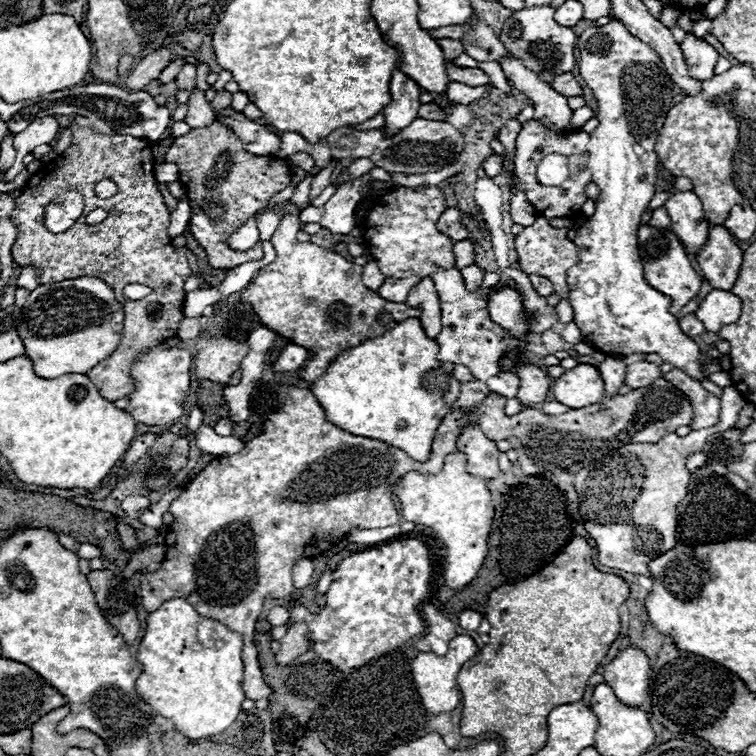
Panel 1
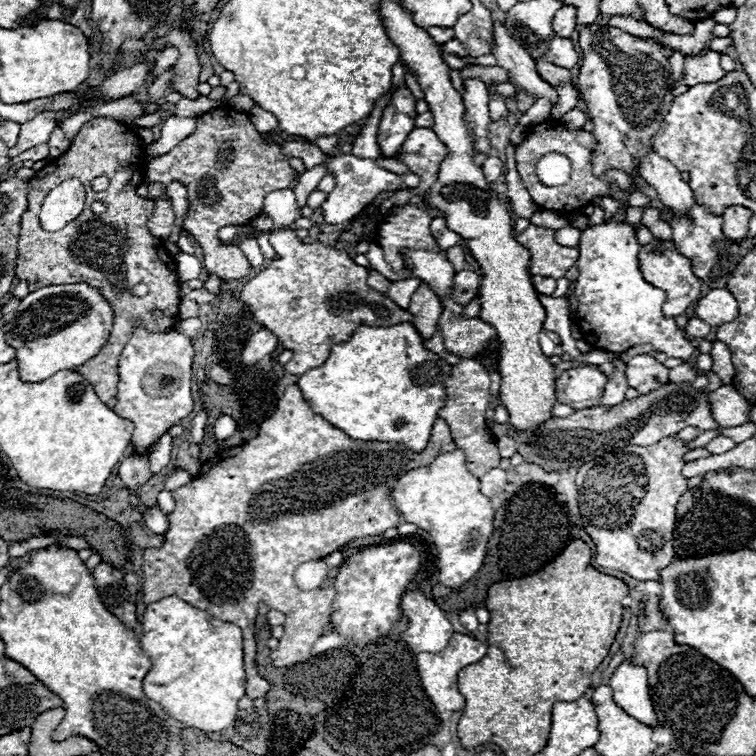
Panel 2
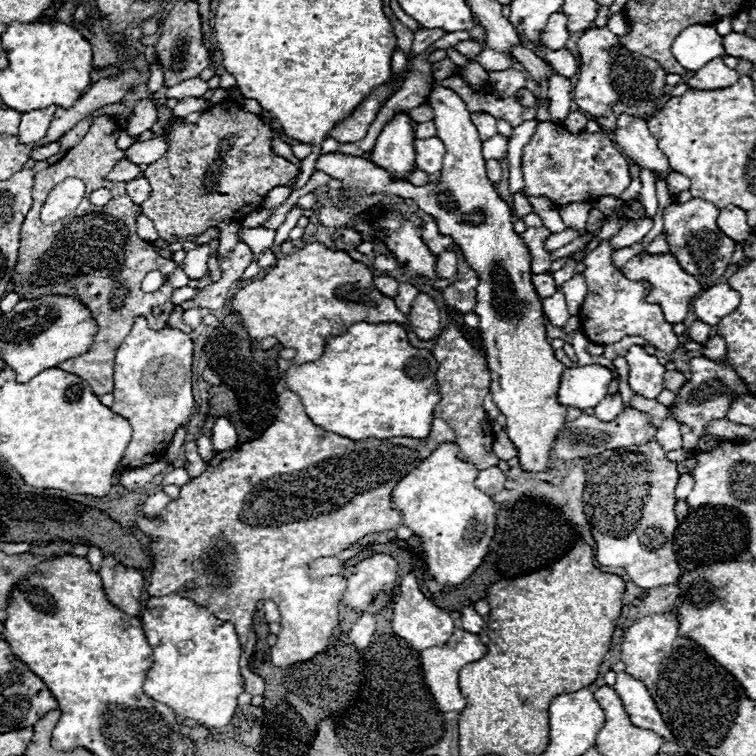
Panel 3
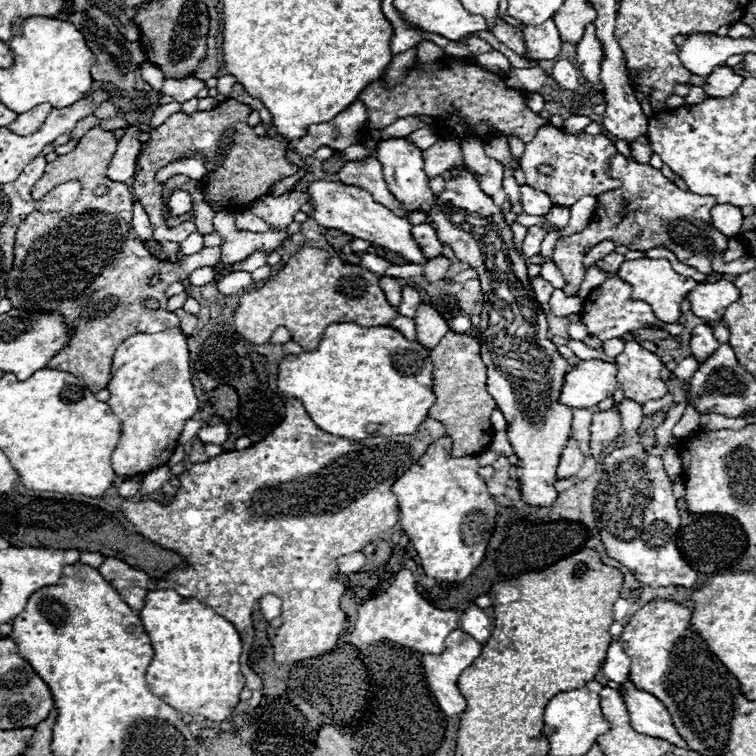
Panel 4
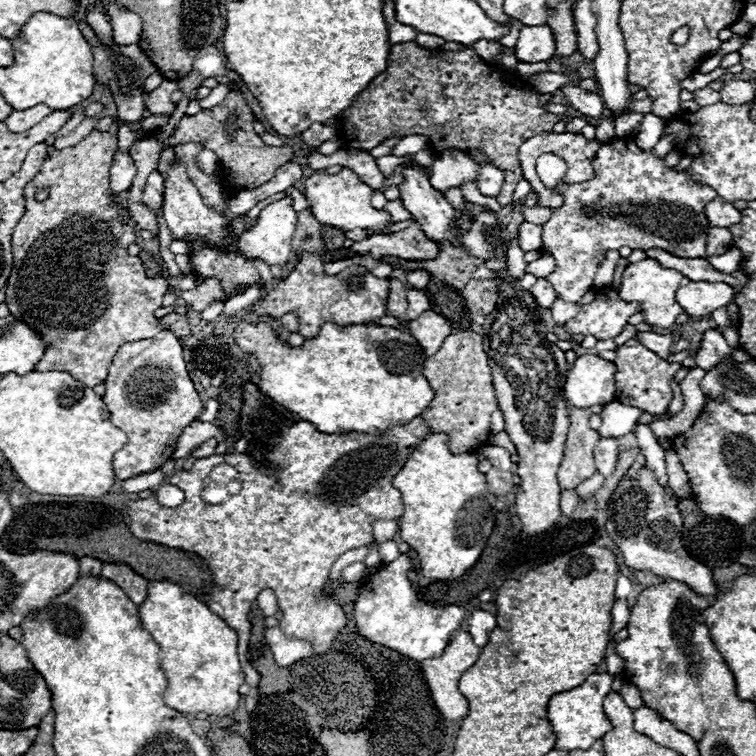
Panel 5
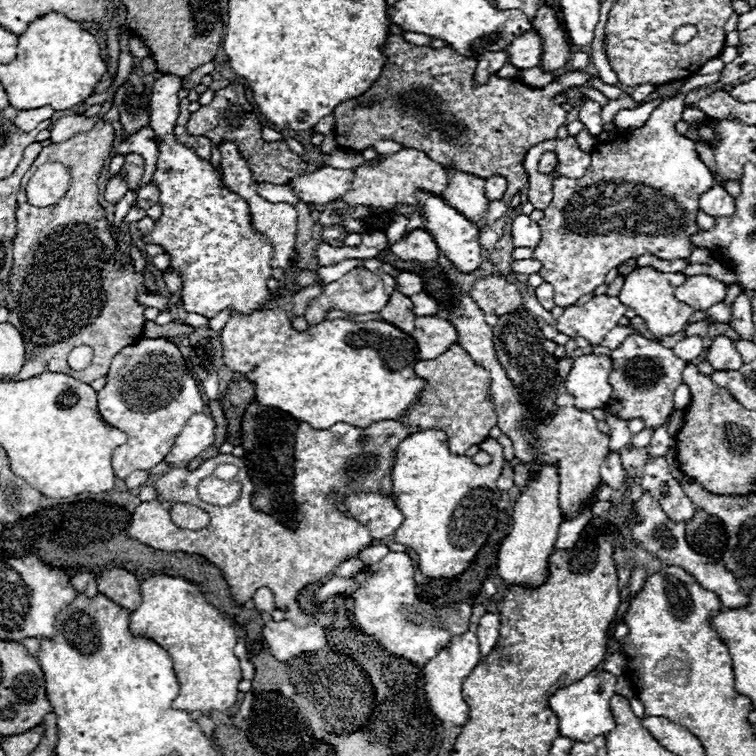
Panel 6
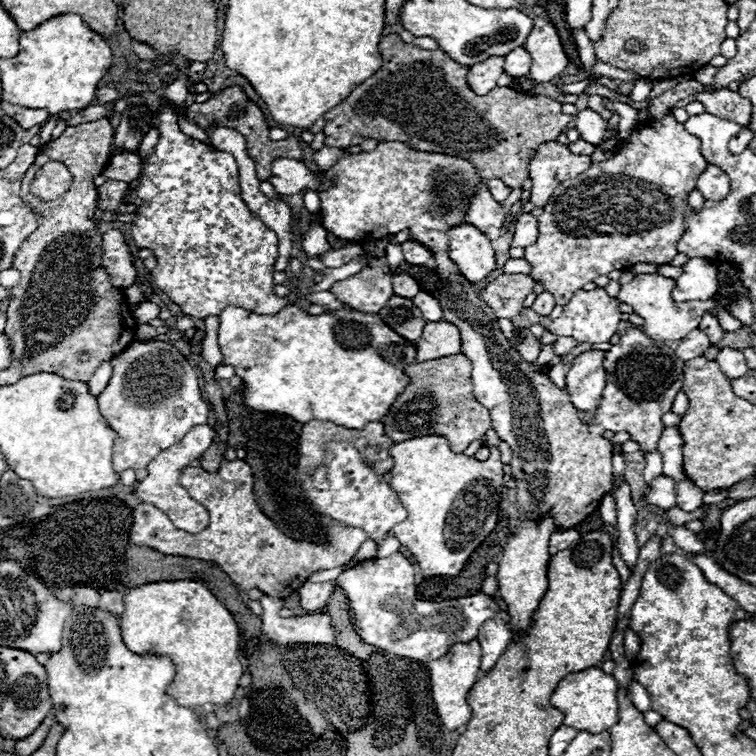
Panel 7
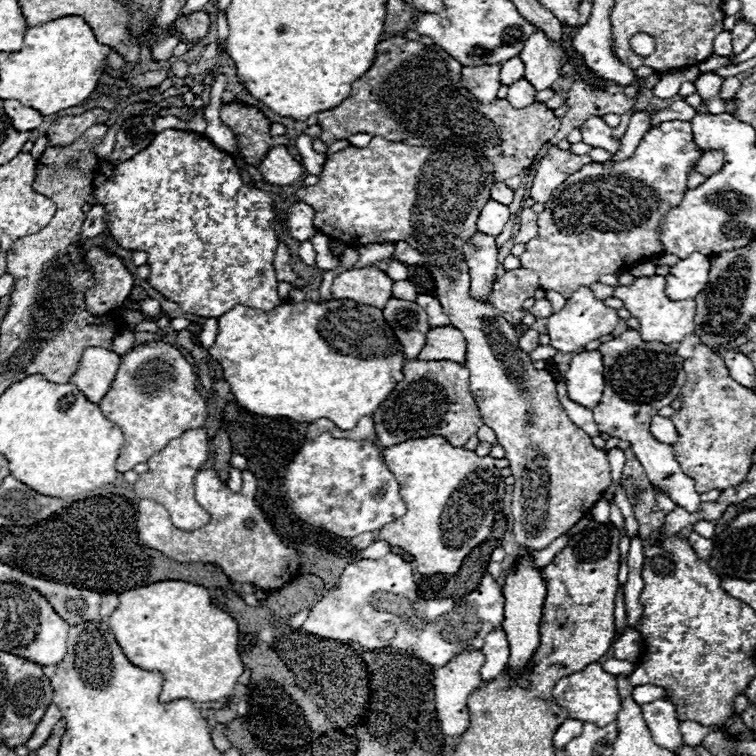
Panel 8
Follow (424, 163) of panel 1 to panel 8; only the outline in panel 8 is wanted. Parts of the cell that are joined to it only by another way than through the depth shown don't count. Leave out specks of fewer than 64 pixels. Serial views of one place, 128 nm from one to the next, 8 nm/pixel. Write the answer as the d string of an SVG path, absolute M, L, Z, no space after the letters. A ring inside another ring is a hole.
M488 200L488 204L484 206L484 210L480 212L478 232L496 238L504 230L508 218L510 218L508 206L504 206L504 204L496 202L496 200Z

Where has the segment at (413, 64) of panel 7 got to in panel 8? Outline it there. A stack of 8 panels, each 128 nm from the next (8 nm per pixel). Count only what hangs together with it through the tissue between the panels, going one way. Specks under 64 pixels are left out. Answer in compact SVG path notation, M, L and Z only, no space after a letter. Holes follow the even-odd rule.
M400 36L382 40L376 48L376 60L372 68L352 84L348 100L318 116L318 124L322 126L320 140L332 144L336 140L348 138L350 134L368 132L372 136L382 136L392 142L408 142L412 146L440 146L440 144L458 144L462 138L474 134L474 146L484 148L484 154L488 156L488 160L492 160L494 176L498 180L522 174L534 162L536 152L558 132L560 120L542 102L534 102L522 110L512 108L506 98L496 98L496 102L492 104L480 104L462 86L460 72L462 64L436 44L426 46L422 42L406 40Z

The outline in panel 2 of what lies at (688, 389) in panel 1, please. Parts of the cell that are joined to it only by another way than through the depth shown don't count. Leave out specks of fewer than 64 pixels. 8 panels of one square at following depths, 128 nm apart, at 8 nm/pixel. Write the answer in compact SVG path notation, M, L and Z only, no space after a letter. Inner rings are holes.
M682 364L682 366L670 370L668 380L670 380L670 382L688 382L688 380L694 380L696 376L698 376L698 374L696 374L696 370L694 370L690 364ZM724 384L716 392L712 392L710 398L712 416L718 420L720 426L742 426L752 422L750 412L754 406L748 400L744 400L744 396L740 396L740 392L734 386Z

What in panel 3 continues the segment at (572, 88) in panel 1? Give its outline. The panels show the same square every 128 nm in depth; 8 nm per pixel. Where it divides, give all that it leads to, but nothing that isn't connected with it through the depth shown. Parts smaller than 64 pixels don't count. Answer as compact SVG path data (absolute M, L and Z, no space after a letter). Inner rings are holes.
M518 44L512 48L512 56L518 60L518 64L524 66L524 70L534 78L534 80L542 80L548 78L550 74L554 74L552 66L548 62L544 62L538 54L534 54L530 48Z

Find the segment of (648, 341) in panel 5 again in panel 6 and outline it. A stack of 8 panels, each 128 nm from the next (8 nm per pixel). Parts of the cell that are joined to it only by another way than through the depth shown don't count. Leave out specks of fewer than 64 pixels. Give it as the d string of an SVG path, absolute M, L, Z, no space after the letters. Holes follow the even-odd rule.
M616 326L612 332L606 334L606 338L600 342L600 346L608 346L608 348L612 350L612 348L620 346L620 344L624 342L624 338L626 338L628 334L632 334L632 332L636 332L636 330L632 330L632 328L628 328L628 326Z

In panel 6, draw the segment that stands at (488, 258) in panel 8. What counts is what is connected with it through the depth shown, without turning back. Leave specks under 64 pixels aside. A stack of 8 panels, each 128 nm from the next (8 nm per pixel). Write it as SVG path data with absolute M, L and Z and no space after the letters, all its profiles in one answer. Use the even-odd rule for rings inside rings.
M420 192L420 204L422 204L422 214L426 218L426 230L436 240L440 254L444 254L464 274L478 270L484 262L484 252L482 252L482 244L480 244L480 230L470 220L460 216L452 206L448 206L442 198L428 196L426 192Z

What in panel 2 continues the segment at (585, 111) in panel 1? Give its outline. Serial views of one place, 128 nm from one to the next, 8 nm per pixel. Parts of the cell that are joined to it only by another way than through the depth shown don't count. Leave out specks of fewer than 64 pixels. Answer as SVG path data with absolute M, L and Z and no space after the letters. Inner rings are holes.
M574 108L574 110L570 110L570 112L562 118L562 126L564 126L566 130L582 130L582 126L584 126L586 120L588 120L586 114L584 114L582 110Z

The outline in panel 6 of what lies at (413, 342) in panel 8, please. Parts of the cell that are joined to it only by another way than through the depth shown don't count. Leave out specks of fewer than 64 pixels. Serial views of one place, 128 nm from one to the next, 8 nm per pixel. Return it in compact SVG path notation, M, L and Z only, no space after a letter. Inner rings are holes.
M394 290L394 294L390 296L386 308L380 312L380 318L396 328L400 328L402 332L406 334L412 334L416 328L414 328L414 312L412 312L412 300L404 294L400 294L398 290Z

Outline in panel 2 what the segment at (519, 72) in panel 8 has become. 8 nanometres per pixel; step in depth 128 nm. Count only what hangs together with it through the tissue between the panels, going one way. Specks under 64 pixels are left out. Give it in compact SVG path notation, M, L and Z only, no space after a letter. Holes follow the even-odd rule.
M564 4L564 8L560 8L552 18L552 30L556 30L556 36L560 38L570 38L574 28L576 28L576 10Z

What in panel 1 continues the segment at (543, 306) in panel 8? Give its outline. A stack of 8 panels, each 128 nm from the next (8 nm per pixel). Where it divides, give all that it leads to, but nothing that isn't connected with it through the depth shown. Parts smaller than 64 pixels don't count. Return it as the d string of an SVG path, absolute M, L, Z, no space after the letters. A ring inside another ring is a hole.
M532 274L532 276L530 276L530 282L532 282L534 290L536 290L540 296L550 296L550 294L554 292L554 286L552 286L552 282L550 282L548 278L542 278L542 276L538 276L538 274Z

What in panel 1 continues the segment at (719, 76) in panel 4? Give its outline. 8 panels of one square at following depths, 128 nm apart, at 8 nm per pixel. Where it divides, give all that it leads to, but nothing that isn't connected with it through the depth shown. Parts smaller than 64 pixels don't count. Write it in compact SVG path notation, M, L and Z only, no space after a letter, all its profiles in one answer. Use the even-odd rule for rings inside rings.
M686 36L684 42L680 44L682 54L684 54L684 62L690 70L690 76L696 80L708 80L714 74L716 62L718 62L718 52L704 40L698 40L694 36Z

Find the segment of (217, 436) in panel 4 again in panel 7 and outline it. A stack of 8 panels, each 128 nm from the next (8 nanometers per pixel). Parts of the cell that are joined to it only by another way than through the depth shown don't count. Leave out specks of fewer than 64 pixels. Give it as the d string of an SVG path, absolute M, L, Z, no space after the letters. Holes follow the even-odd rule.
M200 424L200 428L192 428L192 432L188 432L188 436L184 436L184 440L180 440L180 444L174 444L172 448L166 448L164 452L160 452L160 456L156 456L156 460L152 460L152 464L148 464L148 476L136 484L136 496L142 502L156 504L156 508L164 510L170 516L170 520L174 522L176 528L190 532L190 534L196 534L196 532L208 528L210 516L208 516L206 508L200 506L196 500L192 500L188 490L184 486L180 486L180 474L184 468L188 468L194 460L198 460L208 450L212 440L214 440L212 426Z

